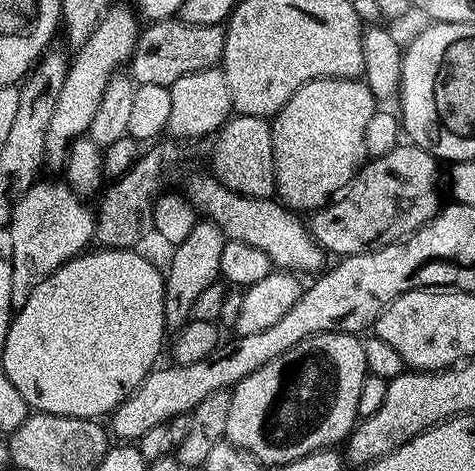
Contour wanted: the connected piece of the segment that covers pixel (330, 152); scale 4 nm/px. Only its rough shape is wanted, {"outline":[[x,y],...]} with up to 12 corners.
{"outline":[[314,79],[272,119],[278,186],[325,207],[368,159],[374,94]]}

